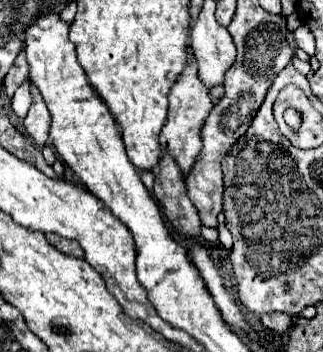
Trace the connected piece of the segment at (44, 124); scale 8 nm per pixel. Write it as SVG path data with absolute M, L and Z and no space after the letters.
M33 87L33 105L31 105L27 117L23 119L23 125L25 125L25 131L33 139L35 145L43 147L47 143L51 115L47 111L47 105L45 105L43 97L39 95L39 91L35 87Z

